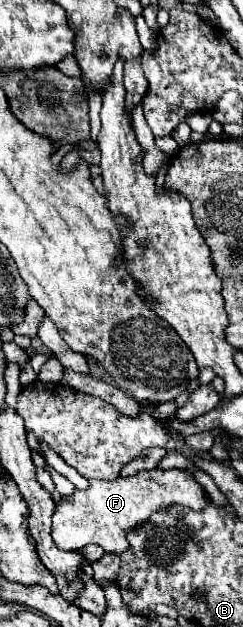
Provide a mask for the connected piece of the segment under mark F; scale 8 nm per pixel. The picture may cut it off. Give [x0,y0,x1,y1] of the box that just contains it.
[52,470,208,552]

